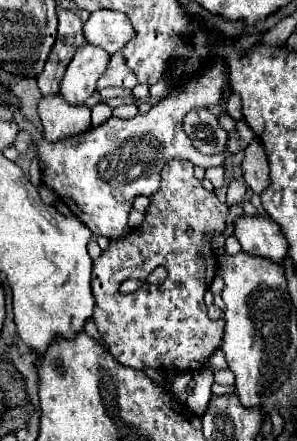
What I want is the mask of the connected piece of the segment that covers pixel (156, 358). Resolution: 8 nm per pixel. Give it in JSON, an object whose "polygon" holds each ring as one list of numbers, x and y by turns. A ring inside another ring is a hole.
{"polygon":[[172,160,162,172,160,190,150,196,152,204,146,212,144,222,138,230,132,230,128,236,116,240,116,246,108,246,100,258,94,260,92,268,92,292,94,292,94,322,106,342,112,356,130,368,154,368,154,370,200,370,206,360,220,346,224,334,225,321,210,320,206,314,206,304,202,300,204,292,214,280,216,274,216,256,210,250,208,234,222,232,228,208,220,204,214,192,208,192,198,178,194,178,194,166,188,160],[166,266,168,278,162,286,146,286,146,276,156,268],[128,278,142,282,142,288,130,294,120,292,120,284]]}

